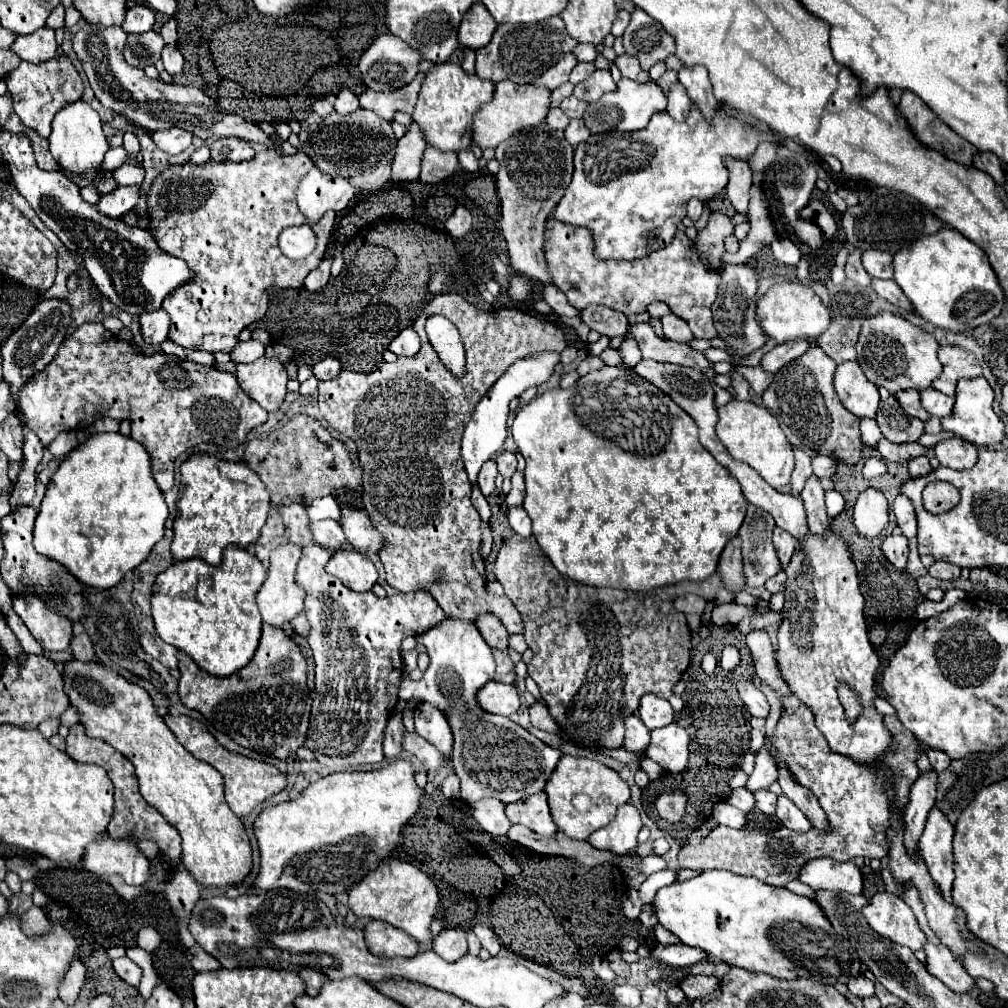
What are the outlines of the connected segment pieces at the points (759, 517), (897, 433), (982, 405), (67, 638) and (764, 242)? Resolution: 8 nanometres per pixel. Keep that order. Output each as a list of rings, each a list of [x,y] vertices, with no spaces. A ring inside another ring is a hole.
[[[747,506],[745,522],[739,530],[743,540],[743,574],[747,588],[761,588],[769,578],[781,572],[779,558],[771,544],[773,518],[757,506]]]
[[[895,396],[881,402],[879,414],[875,420],[877,420],[883,436],[895,444],[917,442],[921,438],[921,434],[925,432],[925,422],[915,416],[905,414]]]
[[[979,376],[979,378],[961,378],[957,382],[957,394],[955,394],[955,406],[949,416],[941,420],[945,430],[953,430],[961,438],[981,444],[981,446],[999,446],[1003,436],[1005,436],[1005,424],[999,420],[999,416],[993,412],[993,390],[989,382]]]
[[[27,590],[25,594],[13,594],[13,610],[43,648],[51,652],[69,648],[73,634],[71,622],[49,610],[47,604],[33,594],[33,590]]]
[[[752,186],[749,200],[749,224],[751,230],[745,240],[741,240],[737,254],[725,254],[725,264],[747,262],[755,252],[769,246],[777,235],[768,201],[760,187]]]

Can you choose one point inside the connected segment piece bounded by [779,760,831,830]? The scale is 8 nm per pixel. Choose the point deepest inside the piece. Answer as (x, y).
(804, 800)

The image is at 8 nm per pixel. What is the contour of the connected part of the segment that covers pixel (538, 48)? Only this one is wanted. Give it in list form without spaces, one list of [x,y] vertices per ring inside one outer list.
[[[559,16],[537,24],[501,24],[495,30],[493,40],[477,50],[477,76],[491,82],[511,80],[515,84],[531,84],[539,74],[555,66],[575,46],[577,42],[567,34]]]

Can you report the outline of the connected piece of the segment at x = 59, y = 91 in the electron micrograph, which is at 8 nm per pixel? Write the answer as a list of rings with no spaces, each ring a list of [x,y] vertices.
[[[67,56],[47,60],[41,66],[31,66],[29,62],[21,62],[19,68],[15,68],[11,74],[7,74],[5,82],[7,82],[9,92],[13,94],[15,114],[21,118],[21,122],[27,128],[33,128],[45,140],[51,134],[51,122],[53,122],[55,114],[65,104],[79,100],[83,94],[83,82]]]

